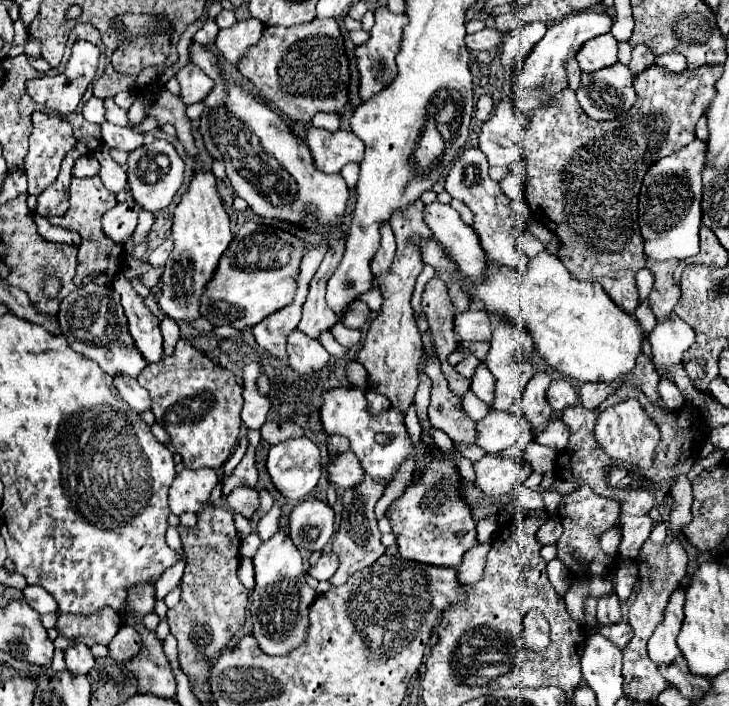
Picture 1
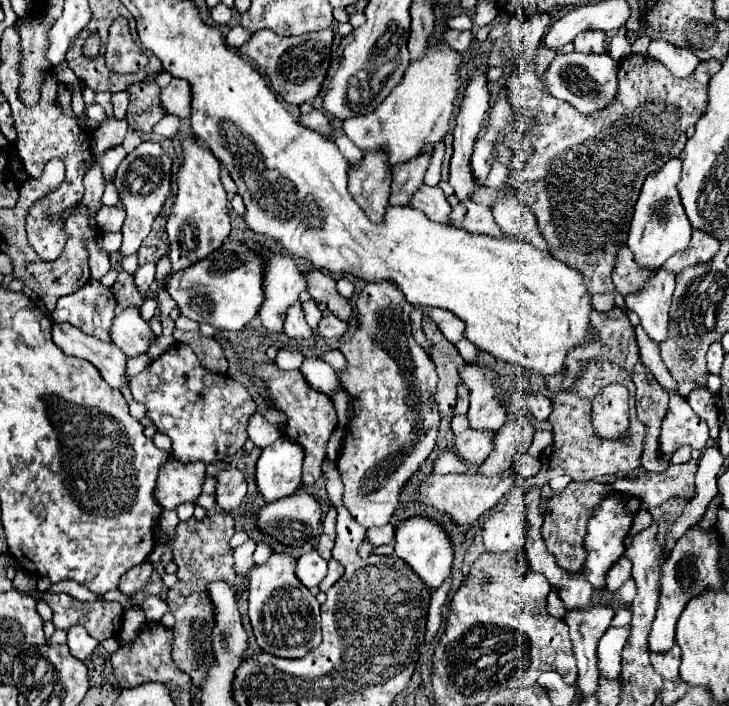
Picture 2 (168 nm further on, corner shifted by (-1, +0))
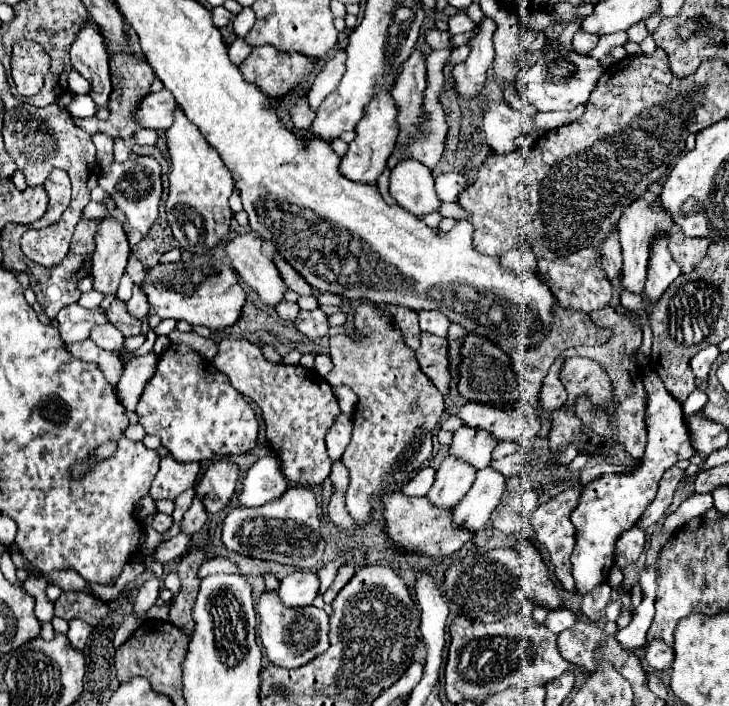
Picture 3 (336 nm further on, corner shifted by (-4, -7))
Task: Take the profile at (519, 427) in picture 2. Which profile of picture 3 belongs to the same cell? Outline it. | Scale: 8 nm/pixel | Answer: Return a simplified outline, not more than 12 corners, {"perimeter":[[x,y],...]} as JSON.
{"perimeter":[[492,466],[454,510],[454,522],[478,532],[506,490],[506,476]]}

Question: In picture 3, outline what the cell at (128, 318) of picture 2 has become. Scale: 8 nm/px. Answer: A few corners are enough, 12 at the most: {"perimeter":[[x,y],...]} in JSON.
{"perimeter":[[112,324],[96,326],[90,338],[104,350],[128,354]]}

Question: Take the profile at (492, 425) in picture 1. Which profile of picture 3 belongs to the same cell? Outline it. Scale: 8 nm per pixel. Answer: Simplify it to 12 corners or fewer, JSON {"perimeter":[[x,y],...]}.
{"perimeter":[[446,456],[428,498],[454,508],[472,488],[476,468]]}

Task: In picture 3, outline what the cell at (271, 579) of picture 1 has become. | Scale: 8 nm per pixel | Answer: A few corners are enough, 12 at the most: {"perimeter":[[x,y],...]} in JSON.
{"perimeter":[[256,600],[272,664],[298,668],[328,650],[328,614]]}

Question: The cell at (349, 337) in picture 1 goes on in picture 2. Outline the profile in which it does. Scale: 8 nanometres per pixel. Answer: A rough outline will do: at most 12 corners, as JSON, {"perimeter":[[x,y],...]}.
{"perimeter":[[335,315],[323,317],[315,335],[341,339],[347,323]]}

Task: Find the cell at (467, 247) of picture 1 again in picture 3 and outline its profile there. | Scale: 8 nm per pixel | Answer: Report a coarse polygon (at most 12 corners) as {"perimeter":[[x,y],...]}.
{"perimeter":[[418,160],[390,172],[390,196],[414,216],[442,204]]}

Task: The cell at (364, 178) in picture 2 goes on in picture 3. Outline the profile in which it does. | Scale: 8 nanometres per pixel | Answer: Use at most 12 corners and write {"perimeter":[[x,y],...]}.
{"perimeter":[[394,102],[366,106],[340,172],[376,184],[394,152]]}

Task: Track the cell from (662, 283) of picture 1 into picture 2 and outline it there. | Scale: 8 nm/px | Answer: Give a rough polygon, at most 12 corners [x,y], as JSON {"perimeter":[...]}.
{"perimeter":[[623,245],[613,267],[621,295],[637,293],[655,271],[641,269]]}

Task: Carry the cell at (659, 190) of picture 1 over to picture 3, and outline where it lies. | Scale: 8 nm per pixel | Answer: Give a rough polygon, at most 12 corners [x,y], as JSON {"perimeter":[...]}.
{"perimeter":[[648,190],[618,222],[622,288],[642,292],[652,244],[676,222]]}

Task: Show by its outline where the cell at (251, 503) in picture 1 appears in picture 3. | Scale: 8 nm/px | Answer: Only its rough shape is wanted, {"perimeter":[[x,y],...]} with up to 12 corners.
{"perimeter":[[230,460],[210,464],[196,486],[208,514],[236,498],[240,470]]}

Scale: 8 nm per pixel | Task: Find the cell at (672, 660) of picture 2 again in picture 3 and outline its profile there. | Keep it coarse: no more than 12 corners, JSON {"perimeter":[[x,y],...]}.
{"perimeter":[[664,642],[646,648],[646,662],[660,672],[670,672],[674,650]]}

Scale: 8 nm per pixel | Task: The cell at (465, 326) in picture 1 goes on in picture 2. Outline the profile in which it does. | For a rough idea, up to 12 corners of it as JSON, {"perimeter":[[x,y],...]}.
{"perimeter":[[425,309],[447,341],[463,339],[463,323],[443,309]]}

